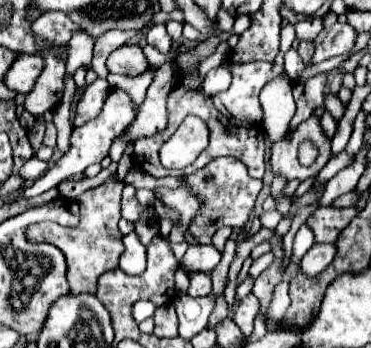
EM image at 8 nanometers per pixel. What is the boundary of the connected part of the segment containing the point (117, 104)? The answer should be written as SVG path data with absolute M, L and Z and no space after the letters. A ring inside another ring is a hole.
M113 88L113 90L109 92L105 104L103 104L101 114L99 114L95 120L87 122L85 126L79 126L79 128L73 130L73 134L71 134L71 150L69 150L55 166L51 166L39 180L35 180L31 186L27 186L25 192L23 192L23 198L39 196L39 194L55 188L55 186L57 186L59 182L63 182L65 178L75 176L75 174L83 174L87 166L91 166L91 164L95 164L95 162L101 162L101 160L109 154L109 146L111 146L113 138L119 136L133 120L135 120L135 106L133 106L131 96L129 96L127 92L123 92L121 88Z

